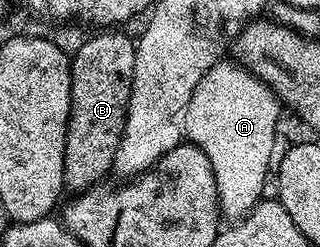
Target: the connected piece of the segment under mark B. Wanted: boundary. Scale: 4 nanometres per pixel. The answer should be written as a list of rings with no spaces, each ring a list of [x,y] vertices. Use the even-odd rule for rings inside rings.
[[[95,31],[88,41],[79,45],[79,50],[71,57],[71,114],[67,120],[65,135],[65,163],[63,164],[63,183],[72,194],[81,193],[98,185],[103,177],[115,168],[117,147],[125,131],[127,104],[133,87],[133,63],[135,62],[136,42],[131,41],[123,31]]]

